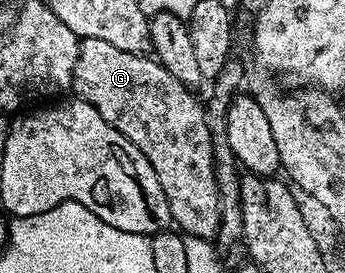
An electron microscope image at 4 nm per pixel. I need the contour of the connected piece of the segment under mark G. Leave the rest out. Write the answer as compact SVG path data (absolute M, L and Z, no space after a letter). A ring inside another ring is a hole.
M83 39L74 63L71 92L79 100L90 103L90 107L110 123L110 127L126 135L126 139L146 155L150 167L154 167L154 175L158 175L158 183L162 183L162 191L170 203L170 215L181 234L209 239L219 234L220 185L216 182L212 132L205 106L192 94L195 92L189 86L178 83L178 79L174 79L174 75L170 75L170 71L151 56L118 51L114 43L105 43L102 39Z

